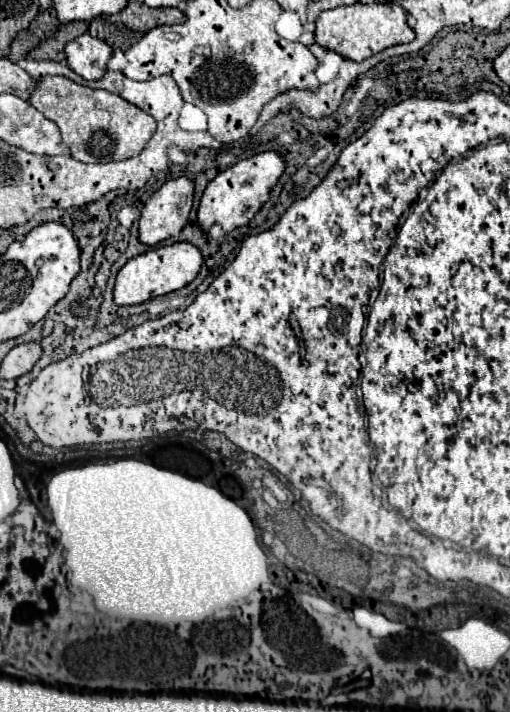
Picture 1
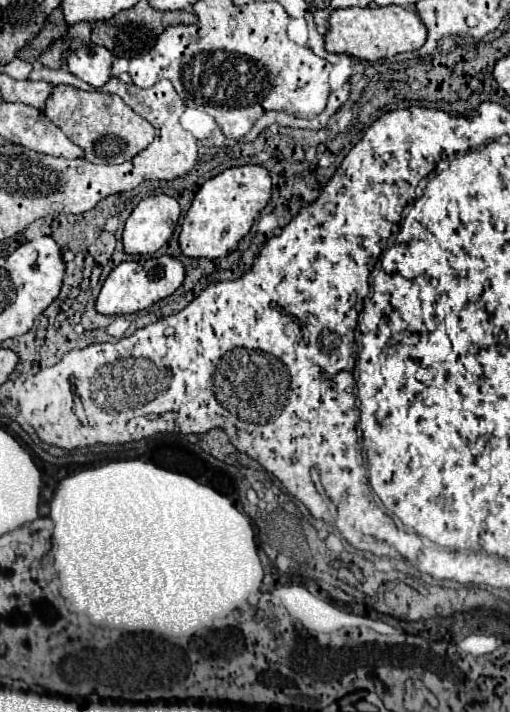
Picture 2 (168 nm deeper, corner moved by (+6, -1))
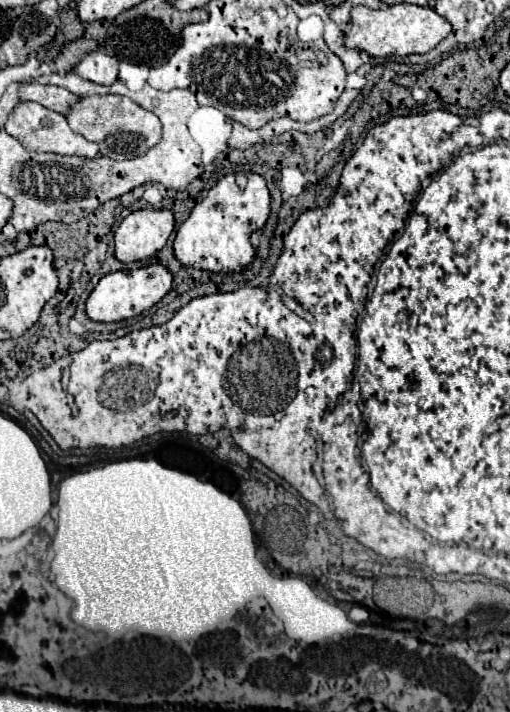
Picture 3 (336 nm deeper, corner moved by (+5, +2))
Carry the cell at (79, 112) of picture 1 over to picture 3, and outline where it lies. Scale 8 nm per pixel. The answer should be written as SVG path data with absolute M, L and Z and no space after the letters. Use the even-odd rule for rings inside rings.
M101 95L83 97L67 115L73 131L85 135L89 141L99 145L101 155L109 159L131 159L147 153L161 139L161 121L153 111L143 109L123 95Z

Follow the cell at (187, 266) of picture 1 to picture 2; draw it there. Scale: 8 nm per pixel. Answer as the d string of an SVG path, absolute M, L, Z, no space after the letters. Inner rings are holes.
M164 254L160 258L122 262L104 280L98 300L96 300L96 310L100 314L132 314L132 312L150 308L154 302L178 290L180 284L184 282L184 274L186 274L184 264L170 254Z

